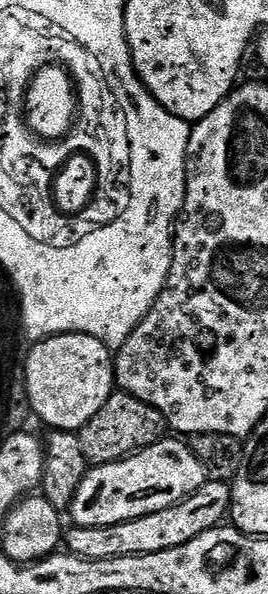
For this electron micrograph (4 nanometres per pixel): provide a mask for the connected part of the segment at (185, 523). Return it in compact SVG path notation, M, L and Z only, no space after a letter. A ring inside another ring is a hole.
M207 479L206 485L196 490L187 500L181 500L176 506L168 506L168 510L156 510L156 514L144 514L144 518L132 518L128 522L116 522L116 526L74 526L65 533L64 544L69 551L80 558L124 558L124 554L157 554L159 550L173 550L176 546L184 546L184 542L192 542L204 530L212 530L227 519L232 508L232 488L227 481Z

